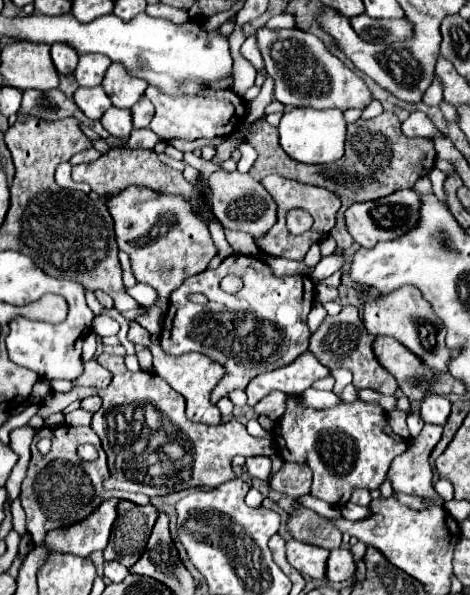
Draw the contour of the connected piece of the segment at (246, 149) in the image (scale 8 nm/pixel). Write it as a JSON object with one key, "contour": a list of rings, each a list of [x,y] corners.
{"contour":[[[241,144],[239,146],[239,150],[241,150],[241,160],[239,160],[239,164],[237,164],[237,170],[239,172],[249,172],[249,168],[255,164],[255,160],[257,160],[257,152],[255,152],[255,148],[251,146],[251,144]]]}

